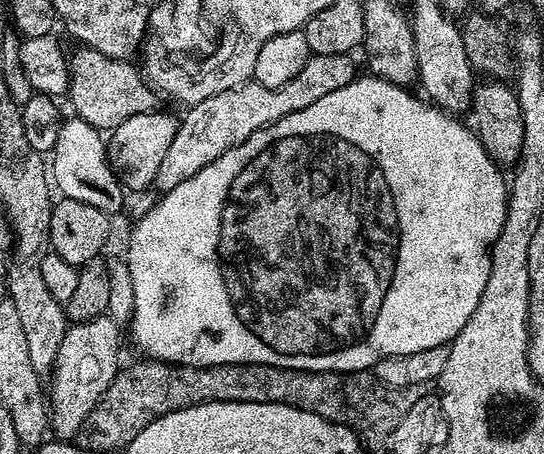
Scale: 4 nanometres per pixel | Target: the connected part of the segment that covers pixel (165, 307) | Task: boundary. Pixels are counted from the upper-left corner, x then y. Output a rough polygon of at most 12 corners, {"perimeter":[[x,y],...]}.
{"perimeter":[[371,73],[136,223],[132,339],[368,371],[451,344],[508,189]]}

